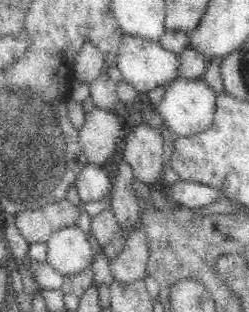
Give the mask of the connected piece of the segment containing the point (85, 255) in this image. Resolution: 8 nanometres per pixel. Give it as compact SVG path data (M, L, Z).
M70 225L53 232L48 242L47 263L64 277L72 277L93 264L93 249L80 228Z

